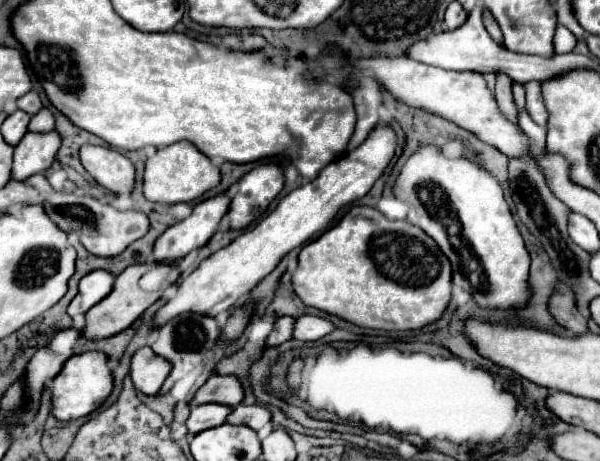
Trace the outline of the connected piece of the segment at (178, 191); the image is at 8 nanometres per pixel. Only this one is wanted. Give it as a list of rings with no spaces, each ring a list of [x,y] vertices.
[[[178,141],[168,147],[160,147],[154,157],[146,161],[144,171],[144,197],[156,203],[190,203],[200,199],[206,191],[220,183],[220,169],[200,153],[192,143]]]

